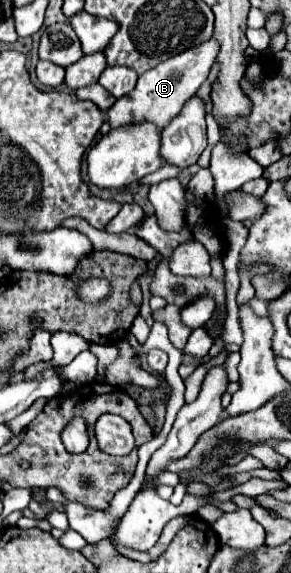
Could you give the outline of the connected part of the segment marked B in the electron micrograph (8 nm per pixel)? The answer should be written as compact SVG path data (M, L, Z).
M206 40L198 46L192 46L172 58L168 58L166 62L158 64L156 68L144 72L140 78L138 78L138 84L136 88L126 96L126 102L124 102L124 96L118 98L114 102L114 106L108 110L108 122L112 128L122 128L122 126L128 126L128 124L138 124L138 122L152 122L158 126L158 130L166 128L182 110L182 106L196 94L196 90L204 84L204 80L208 78L210 74L210 68L212 64L216 62L218 58L218 52L220 52L220 44L218 40Z

